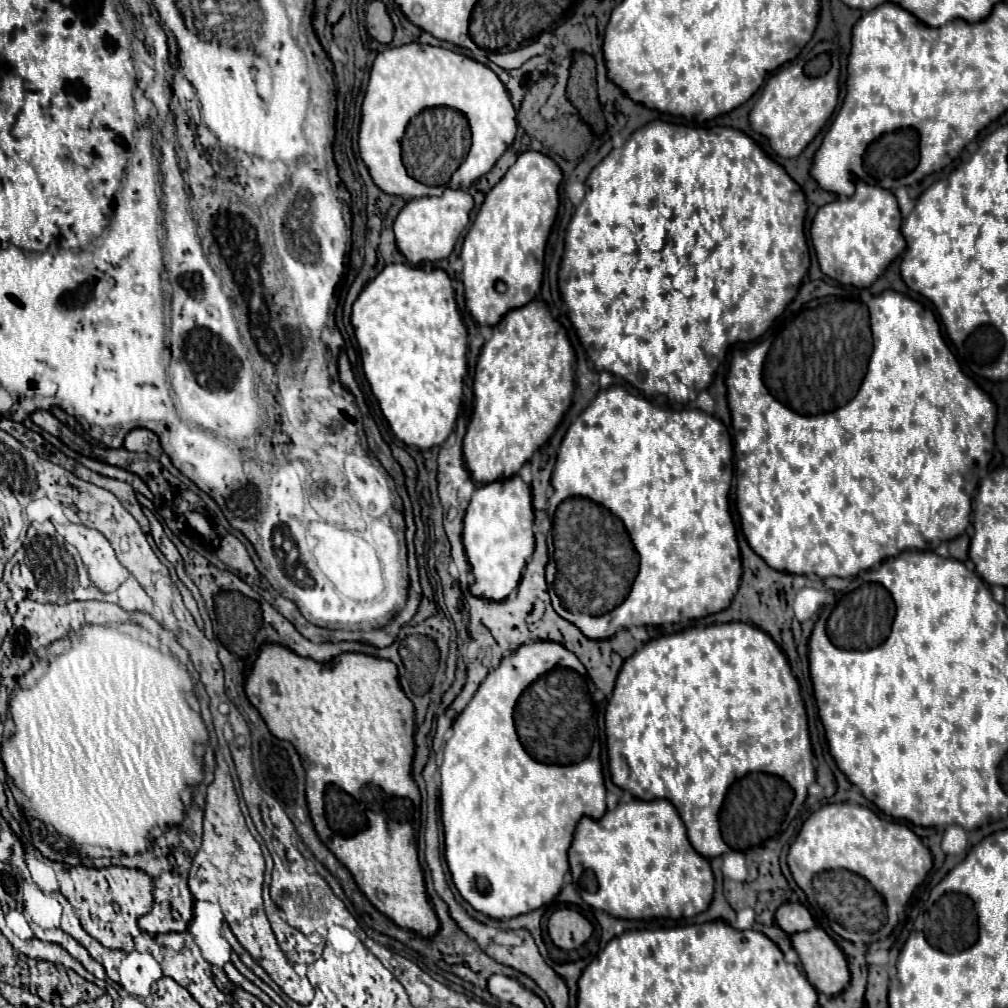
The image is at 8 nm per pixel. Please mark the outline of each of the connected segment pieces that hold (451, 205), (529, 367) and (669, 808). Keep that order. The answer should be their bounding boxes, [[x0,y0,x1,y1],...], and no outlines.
[[393,189,473,265],[463,301,575,485],[569,799,713,919]]

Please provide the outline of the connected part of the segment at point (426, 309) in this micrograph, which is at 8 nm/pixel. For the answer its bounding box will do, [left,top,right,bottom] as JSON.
[351,263,467,449]

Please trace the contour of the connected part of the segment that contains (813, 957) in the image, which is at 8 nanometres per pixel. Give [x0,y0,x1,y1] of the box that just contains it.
[791,927,849,995]

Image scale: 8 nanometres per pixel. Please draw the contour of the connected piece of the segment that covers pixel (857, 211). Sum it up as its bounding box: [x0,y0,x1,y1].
[811,183,905,287]

